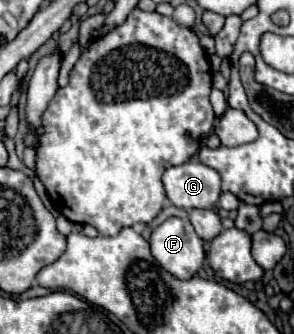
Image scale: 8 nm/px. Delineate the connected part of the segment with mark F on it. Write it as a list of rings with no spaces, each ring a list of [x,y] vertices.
[[[170,217],[166,219],[162,225],[158,225],[152,231],[150,237],[150,247],[152,247],[152,255],[156,257],[156,261],[174,277],[178,279],[190,279],[198,273],[198,269],[204,263],[204,241],[196,235],[196,231],[192,229],[192,225],[188,221],[182,221],[178,217]]]

